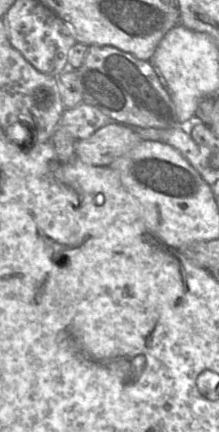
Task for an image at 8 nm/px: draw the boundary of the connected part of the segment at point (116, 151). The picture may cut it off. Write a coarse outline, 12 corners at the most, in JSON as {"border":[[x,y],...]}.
{"border":[[110,121],[76,140],[75,157],[110,166],[143,141]]}

